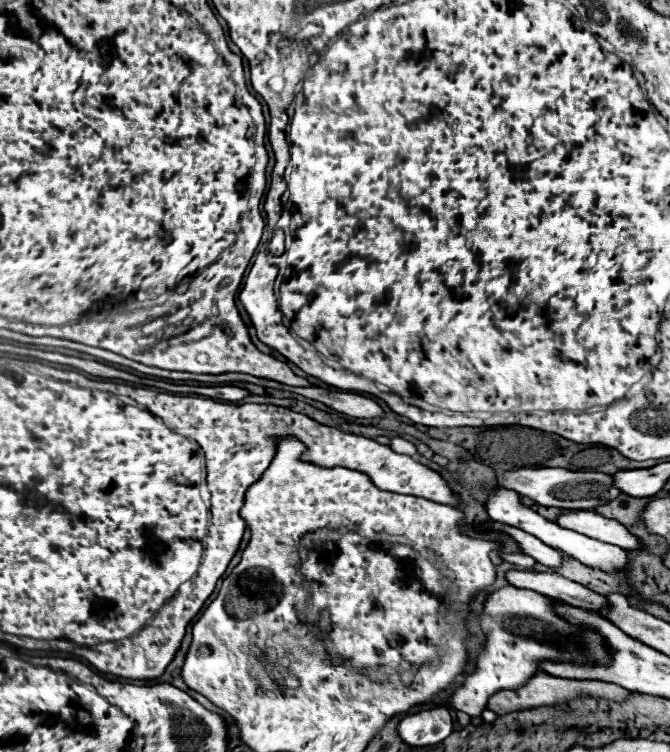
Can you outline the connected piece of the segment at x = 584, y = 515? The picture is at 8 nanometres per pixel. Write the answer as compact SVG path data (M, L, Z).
M577 510L577 512L571 512L571 514L561 514L557 522L563 528L575 530L575 532L585 534L589 538L595 538L599 542L615 544L615 546L625 548L625 550L639 548L639 544L641 544L641 540L631 536L627 530L623 530L617 520L607 520L605 516L599 516L597 512Z

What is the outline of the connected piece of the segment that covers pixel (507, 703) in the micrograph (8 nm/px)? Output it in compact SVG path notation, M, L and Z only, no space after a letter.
M535 672L535 676L523 684L517 690L499 690L495 692L489 700L487 700L487 708L495 714L509 714L509 712L517 712L517 710L529 710L535 706L543 706L543 704L555 704L561 700L571 700L571 696L599 696L599 698L607 698L607 700L625 700L631 692L625 688L619 688L617 684L607 684L607 682L599 682L599 680L559 680L555 676L547 676L545 672Z

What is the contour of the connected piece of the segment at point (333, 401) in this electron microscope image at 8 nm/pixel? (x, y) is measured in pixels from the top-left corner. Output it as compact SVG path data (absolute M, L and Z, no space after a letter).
M307 386L307 398L323 402L325 406L333 408L335 412L347 414L351 418L379 418L379 416L383 416L381 406L373 398L357 394L357 392Z

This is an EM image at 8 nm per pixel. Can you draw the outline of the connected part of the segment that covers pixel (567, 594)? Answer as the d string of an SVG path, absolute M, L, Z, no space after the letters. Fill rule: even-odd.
M509 570L505 574L507 582L515 588L533 590L537 594L549 596L553 600L563 600L567 604L579 604L579 608L587 608L595 612L599 604L603 604L603 596L591 592L589 588L583 588L561 574L545 574L545 572L523 572L523 570Z

